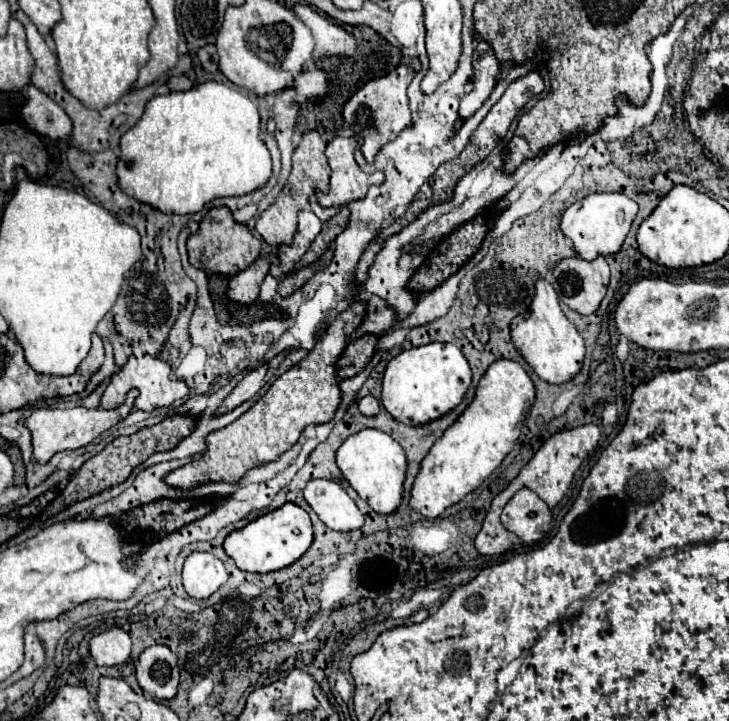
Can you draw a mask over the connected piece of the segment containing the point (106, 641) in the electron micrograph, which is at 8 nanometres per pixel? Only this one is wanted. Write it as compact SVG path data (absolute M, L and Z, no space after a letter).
M114 626L92 636L89 651L98 666L120 665L130 658L130 636L126 630Z

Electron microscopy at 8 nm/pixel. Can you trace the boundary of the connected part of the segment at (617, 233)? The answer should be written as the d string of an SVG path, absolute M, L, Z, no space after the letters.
M602 192L602 194L590 194L578 202L574 202L572 206L568 206L562 214L562 222L560 222L560 230L566 238L572 240L574 250L580 258L584 260L592 260L596 256L608 256L608 254L616 254L622 248L622 242L630 230L630 224L634 220L638 212L636 202L632 202L628 196L624 194L610 194L610 192Z

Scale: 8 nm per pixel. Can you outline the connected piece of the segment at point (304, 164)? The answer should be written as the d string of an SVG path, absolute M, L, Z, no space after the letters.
M310 130L302 136L302 142L292 154L292 172L288 176L286 186L278 194L276 202L272 202L256 220L256 232L268 242L268 244L290 244L292 236L296 232L296 218L300 210L306 210L310 206L310 196L316 190L328 190L328 178L330 178L330 166L324 156L326 144L322 142L320 134L316 130Z

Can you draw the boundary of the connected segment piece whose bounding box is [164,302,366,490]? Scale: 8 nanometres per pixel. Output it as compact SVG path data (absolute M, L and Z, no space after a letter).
M354 302L344 312L340 312L304 360L284 372L268 388L268 392L238 420L234 420L226 428L210 432L206 438L208 450L204 452L204 456L198 462L190 462L182 468L172 470L172 474L168 474L164 482L168 482L168 486L184 490L204 482L238 484L248 470L274 462L280 458L280 454L290 450L308 424L330 422L340 404L340 380L336 378L336 360L346 348L346 338L360 326L364 314L366 302Z

